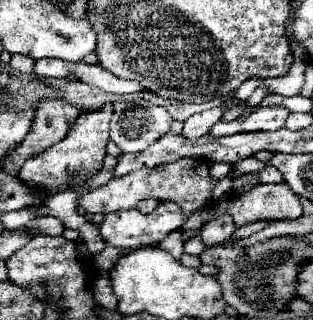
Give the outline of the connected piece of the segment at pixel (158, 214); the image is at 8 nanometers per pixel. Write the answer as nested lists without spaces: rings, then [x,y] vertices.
[[[165,200],[165,202],[159,202],[159,206],[151,214],[141,214],[137,209],[106,214],[100,232],[107,246],[125,249],[139,246],[139,244],[149,244],[149,242],[161,242],[167,234],[181,228],[183,222],[185,222],[185,216],[181,212],[181,206],[177,202],[173,202],[173,200]]]

